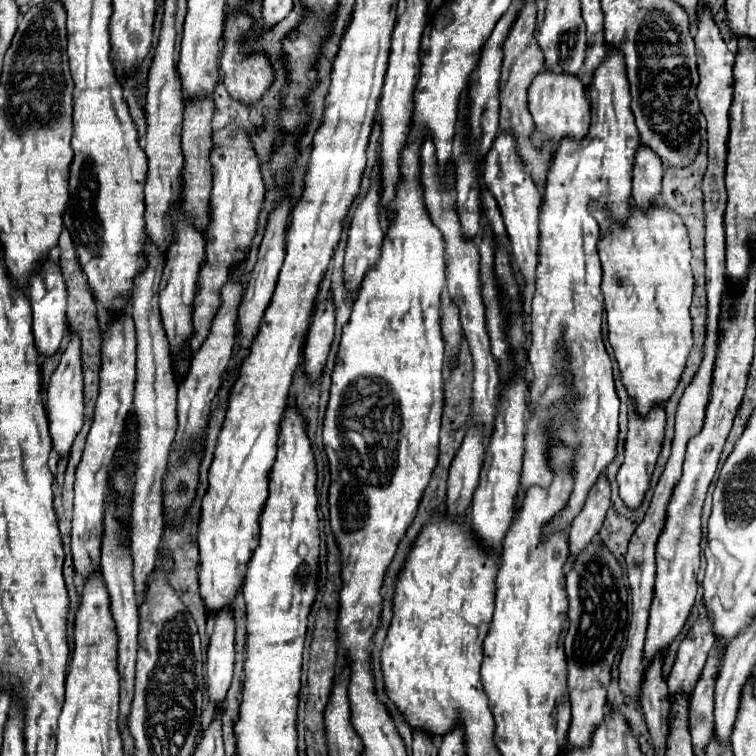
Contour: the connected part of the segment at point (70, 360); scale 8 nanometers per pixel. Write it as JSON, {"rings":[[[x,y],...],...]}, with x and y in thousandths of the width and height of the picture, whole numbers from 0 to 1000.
{"rings":[[[90,439],[90,458],[82,466],[79,484],[71,489],[63,505],[61,548],[66,558],[66,574],[71,582],[71,595],[79,608],[87,608],[95,593],[95,585],[108,566],[111,556],[111,532],[108,532],[108,476],[106,476],[106,447],[98,439]]]}

